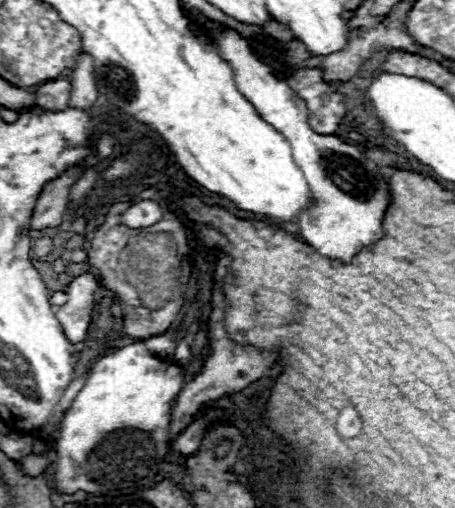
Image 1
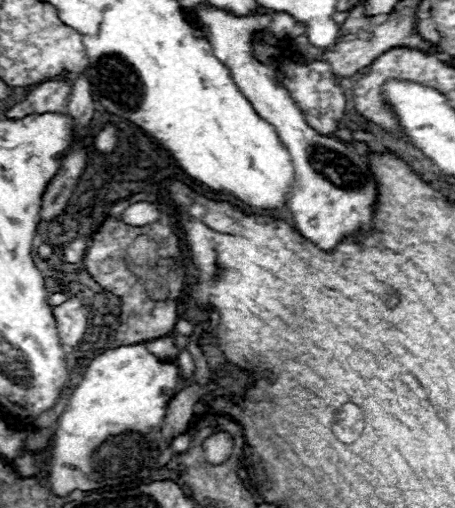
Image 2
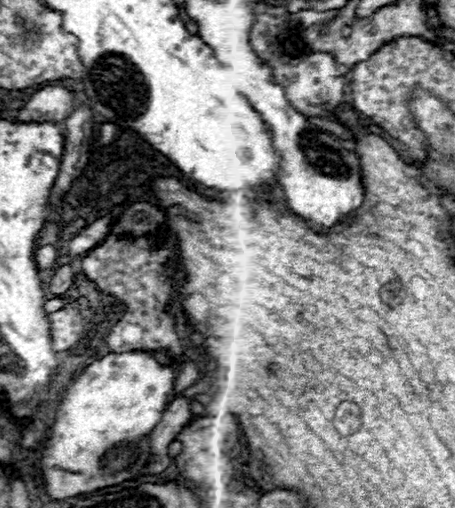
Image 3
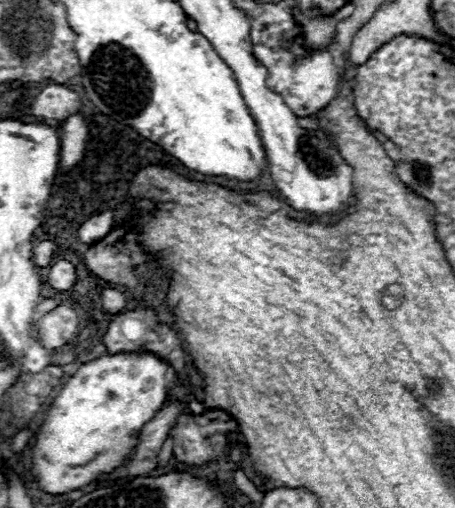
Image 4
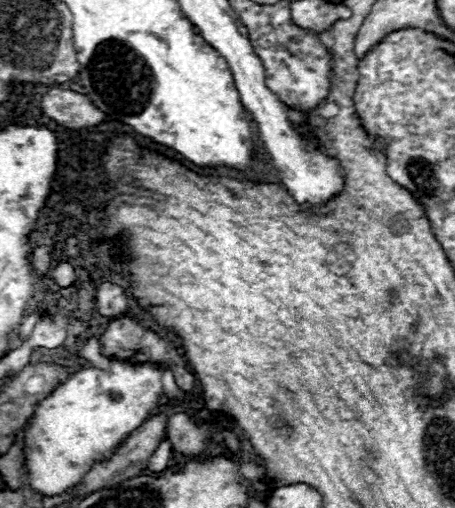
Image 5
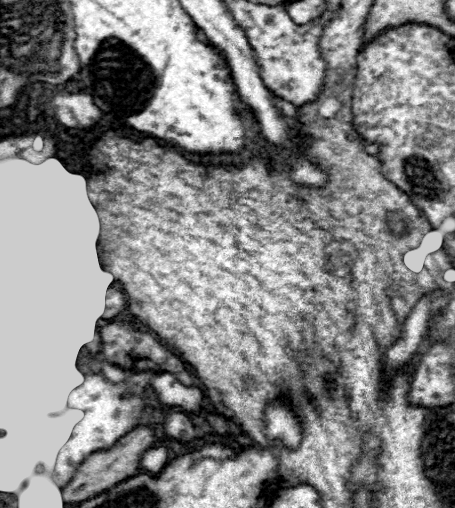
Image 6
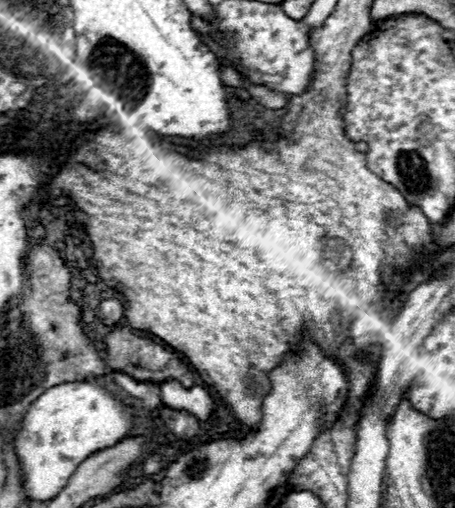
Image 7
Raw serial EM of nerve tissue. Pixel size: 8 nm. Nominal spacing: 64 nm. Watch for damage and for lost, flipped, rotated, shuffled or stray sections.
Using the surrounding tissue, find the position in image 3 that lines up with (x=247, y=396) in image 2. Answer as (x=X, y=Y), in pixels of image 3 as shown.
(x=245, y=391)

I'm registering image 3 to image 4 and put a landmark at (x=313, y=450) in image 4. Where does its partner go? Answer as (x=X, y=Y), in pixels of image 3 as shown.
(x=313, y=445)

